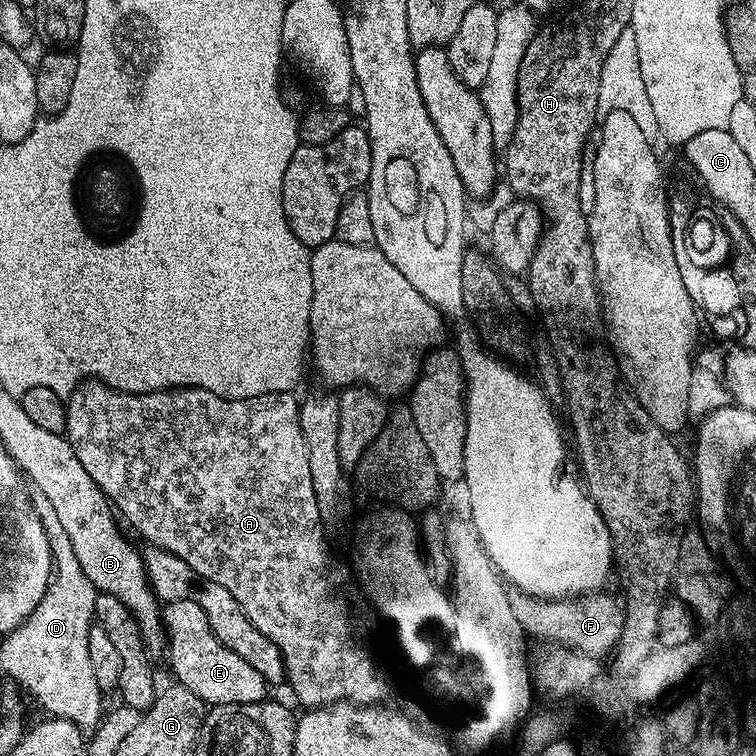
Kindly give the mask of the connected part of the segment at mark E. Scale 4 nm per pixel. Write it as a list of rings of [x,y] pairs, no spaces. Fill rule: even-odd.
[[[174,600],[162,608],[166,633],[166,657],[172,663],[175,683],[193,692],[205,705],[253,704],[269,695],[268,681],[234,650],[226,650],[212,632],[206,610],[193,600]]]

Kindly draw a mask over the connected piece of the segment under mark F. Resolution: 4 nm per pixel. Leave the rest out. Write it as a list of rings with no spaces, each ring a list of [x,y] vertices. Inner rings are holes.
[[[606,592],[589,598],[567,598],[565,600],[540,600],[536,596],[512,594],[509,595],[509,600],[514,618],[522,626],[525,635],[534,636],[538,638],[537,640],[544,642],[565,644],[578,652],[597,658],[602,658],[606,652],[611,653],[615,649],[621,638],[622,626],[625,624],[623,605],[617,599],[615,601],[606,595]]]

